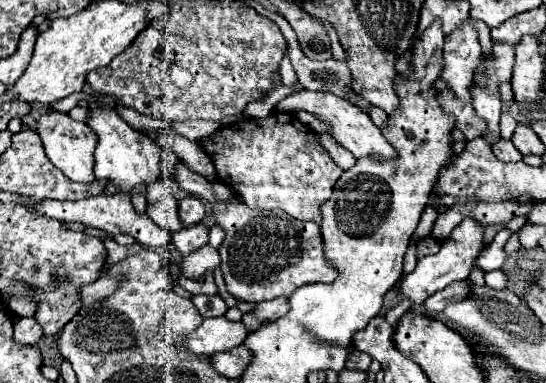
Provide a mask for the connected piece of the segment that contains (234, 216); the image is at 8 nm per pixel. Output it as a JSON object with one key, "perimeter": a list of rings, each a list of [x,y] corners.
{"perimeter":[[[222,182],[212,184],[216,202],[212,216],[226,232],[218,252],[222,258],[222,274],[226,276],[226,290],[242,302],[262,302],[280,296],[292,296],[296,288],[310,282],[332,282],[336,268],[324,258],[324,240],[316,222],[302,222],[280,210],[252,210]]]}

